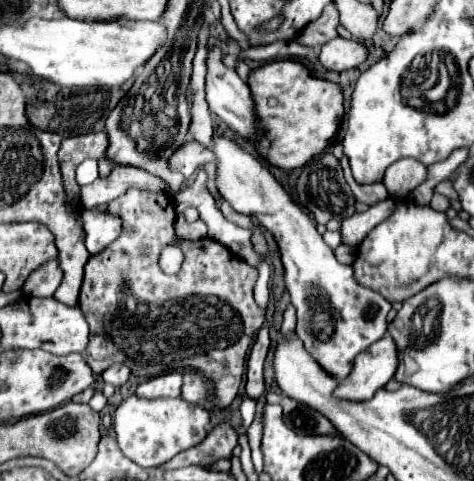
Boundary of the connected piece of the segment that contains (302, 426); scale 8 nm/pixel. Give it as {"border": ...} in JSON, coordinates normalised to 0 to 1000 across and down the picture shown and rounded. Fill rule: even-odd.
{"border":[[[565,817],[561,834],[595,842],[603,884],[612,884],[612,892],[620,892],[620,900],[629,904],[713,904],[705,884],[679,859],[646,842],[629,842],[624,834],[612,834],[603,821]]]}

